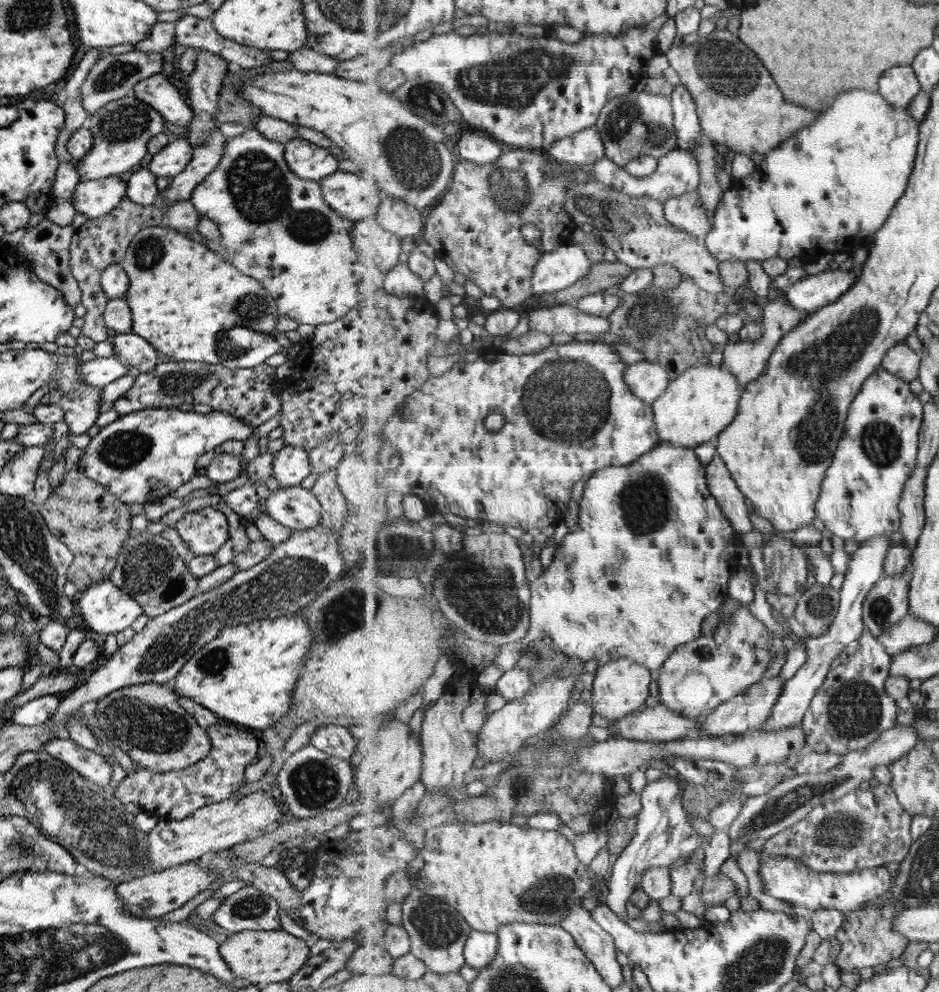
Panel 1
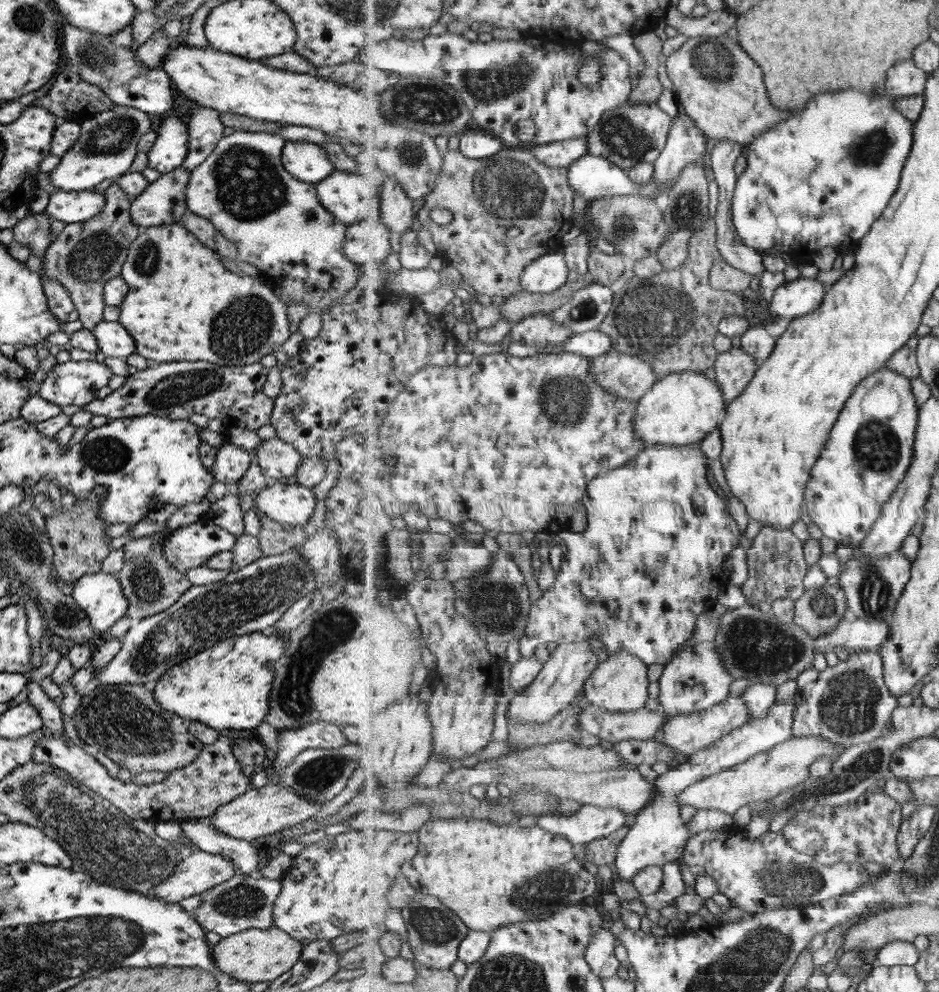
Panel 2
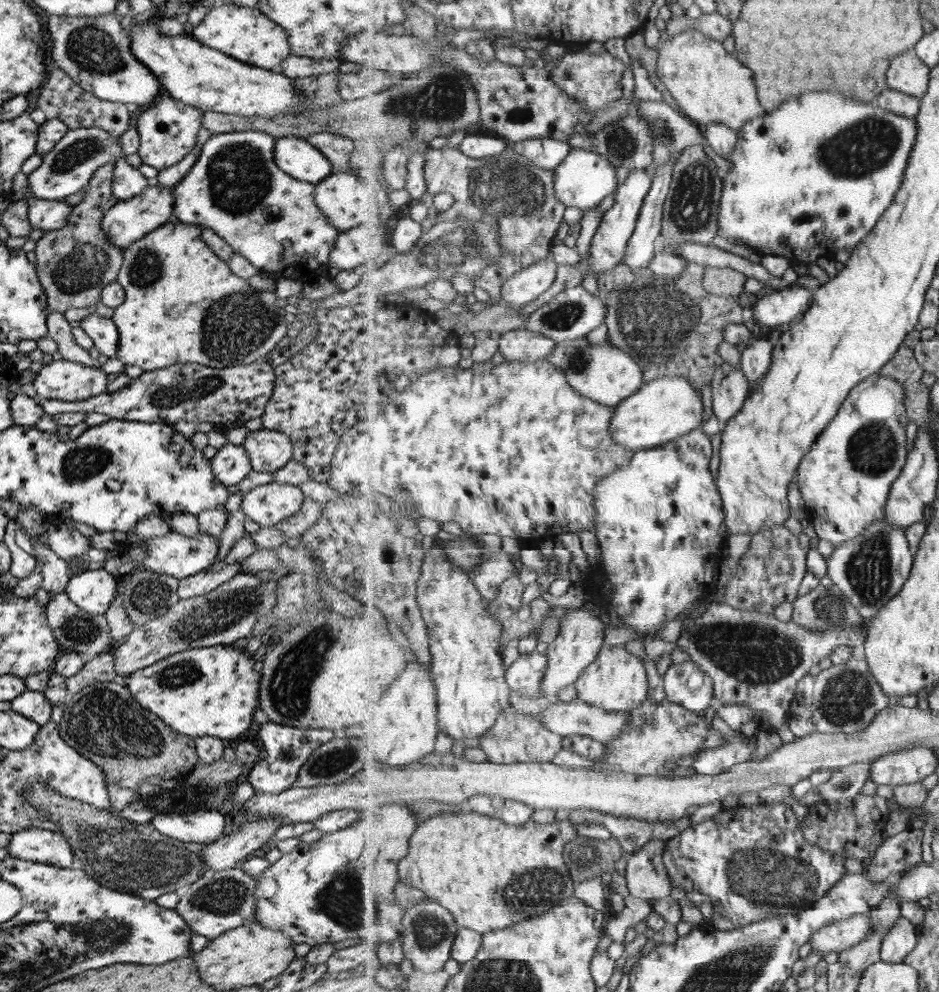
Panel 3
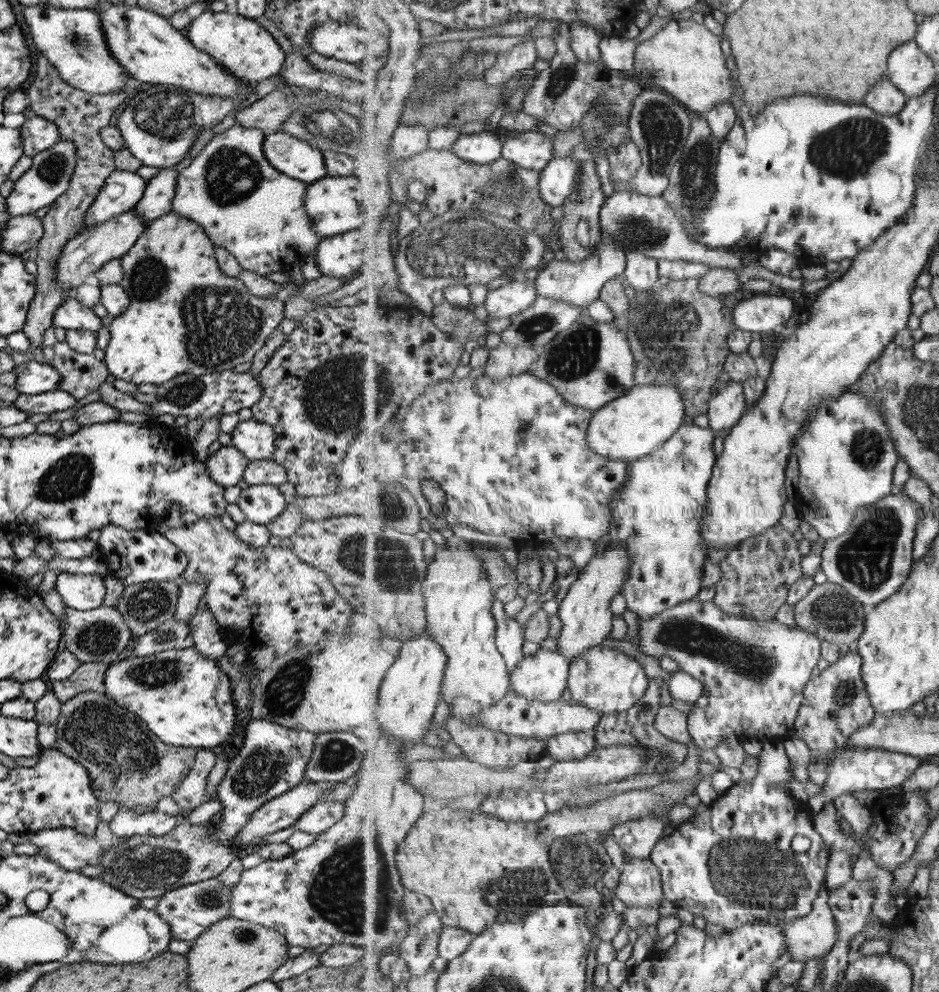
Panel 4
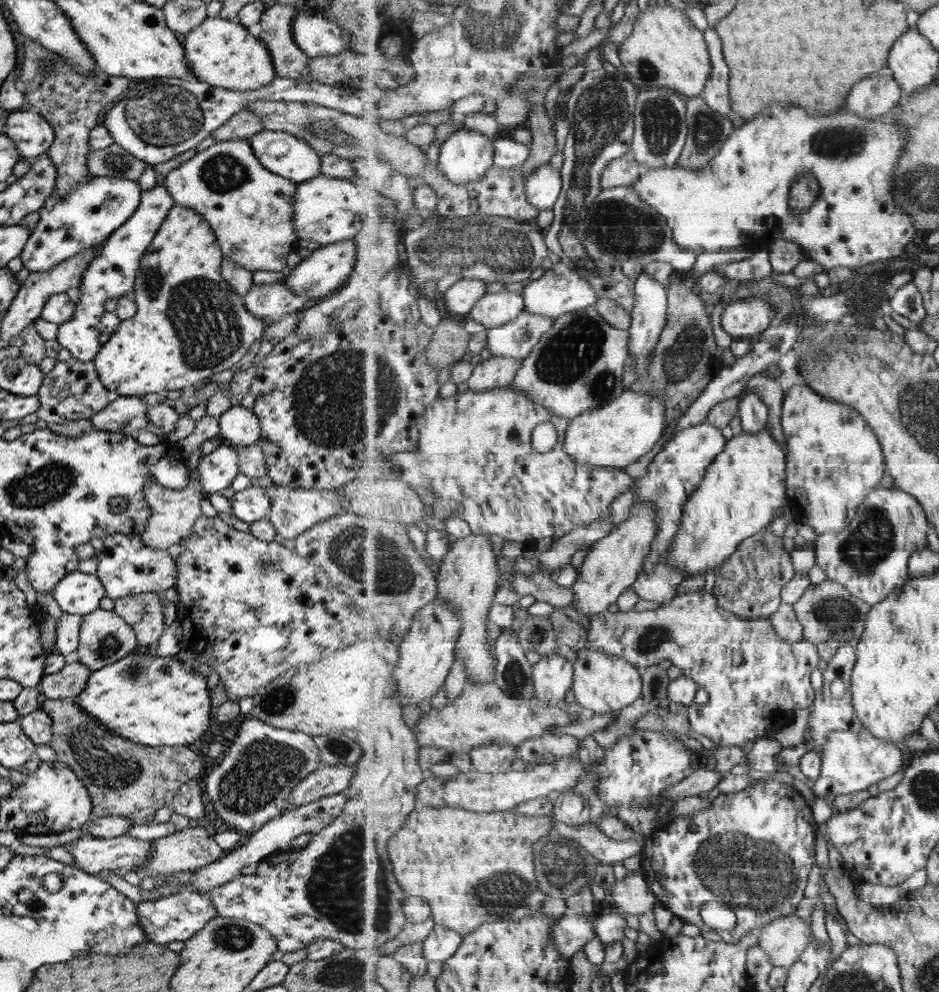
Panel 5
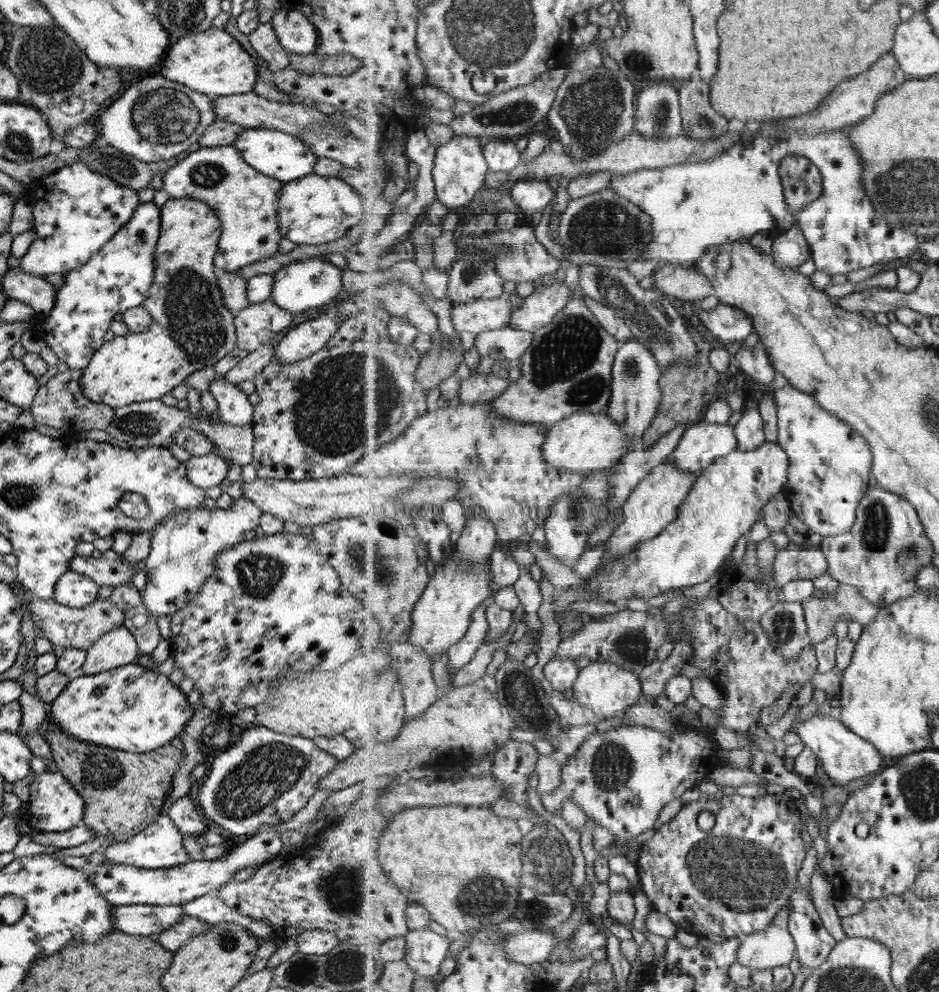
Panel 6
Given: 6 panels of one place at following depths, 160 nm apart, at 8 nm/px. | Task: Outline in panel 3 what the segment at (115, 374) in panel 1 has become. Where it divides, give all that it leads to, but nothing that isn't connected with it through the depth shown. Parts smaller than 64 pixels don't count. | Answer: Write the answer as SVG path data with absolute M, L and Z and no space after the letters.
M58 359L43 365L30 384L37 392L37 397L47 400L77 402L77 400L85 400L106 393L108 381L100 367L85 367L80 363Z

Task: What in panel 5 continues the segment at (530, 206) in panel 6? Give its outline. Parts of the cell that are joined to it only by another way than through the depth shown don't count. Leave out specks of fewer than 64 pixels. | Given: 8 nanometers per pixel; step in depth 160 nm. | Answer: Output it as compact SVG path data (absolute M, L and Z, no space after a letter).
M550 164L534 170L527 178L527 195L529 202L539 210L549 210L559 200L560 172L556 172Z

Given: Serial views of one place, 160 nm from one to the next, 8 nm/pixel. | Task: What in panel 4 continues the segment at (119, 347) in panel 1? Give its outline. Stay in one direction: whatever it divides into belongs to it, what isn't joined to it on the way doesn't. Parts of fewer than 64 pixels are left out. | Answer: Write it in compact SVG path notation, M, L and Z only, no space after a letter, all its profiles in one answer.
M74 296L67 297L53 311L52 326L64 329L85 329L96 336L100 318L89 307L80 304Z

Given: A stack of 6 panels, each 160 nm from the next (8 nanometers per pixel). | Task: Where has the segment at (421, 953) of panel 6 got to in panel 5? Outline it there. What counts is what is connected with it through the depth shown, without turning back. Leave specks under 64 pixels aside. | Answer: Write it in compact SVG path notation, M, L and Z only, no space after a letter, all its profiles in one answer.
M437 923L424 940L424 957L429 961L439 960L444 963L459 950L463 939L464 936L459 932Z

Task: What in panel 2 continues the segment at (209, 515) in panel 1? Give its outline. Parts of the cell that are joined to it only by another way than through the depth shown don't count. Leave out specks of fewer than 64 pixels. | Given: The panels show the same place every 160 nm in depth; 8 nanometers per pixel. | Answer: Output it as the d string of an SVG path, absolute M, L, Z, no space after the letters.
M200 520L181 526L165 535L159 544L164 559L177 571L204 566L208 558L231 550L236 537L212 523Z

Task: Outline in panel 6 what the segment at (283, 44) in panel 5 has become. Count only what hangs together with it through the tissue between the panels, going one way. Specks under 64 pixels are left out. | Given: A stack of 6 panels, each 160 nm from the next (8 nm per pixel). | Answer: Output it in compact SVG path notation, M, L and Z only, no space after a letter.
M271 22L259 24L248 36L251 48L264 60L270 73L285 68L288 64L287 52L275 38Z

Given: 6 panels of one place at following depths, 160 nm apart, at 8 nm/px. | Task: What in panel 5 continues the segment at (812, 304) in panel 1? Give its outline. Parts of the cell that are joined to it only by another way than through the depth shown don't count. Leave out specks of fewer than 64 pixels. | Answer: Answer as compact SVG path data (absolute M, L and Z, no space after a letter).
M763 298L736 299L731 305L725 305L721 313L721 328L734 339L752 339L769 328L776 313L776 307Z

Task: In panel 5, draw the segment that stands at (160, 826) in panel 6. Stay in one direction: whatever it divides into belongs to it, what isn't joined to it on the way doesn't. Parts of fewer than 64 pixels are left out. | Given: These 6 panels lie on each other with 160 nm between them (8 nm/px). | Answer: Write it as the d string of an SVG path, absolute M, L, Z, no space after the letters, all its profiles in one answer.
M121 835L115 838L86 836L67 844L73 868L95 875L105 870L135 869L151 859L149 841Z

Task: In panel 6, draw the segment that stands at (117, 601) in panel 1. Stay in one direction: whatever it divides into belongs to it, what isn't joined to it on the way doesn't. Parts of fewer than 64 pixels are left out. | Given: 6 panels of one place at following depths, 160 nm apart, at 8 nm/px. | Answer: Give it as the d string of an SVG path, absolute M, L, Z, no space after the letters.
M67 571L53 585L52 598L63 606L84 607L97 597L98 584L83 574Z

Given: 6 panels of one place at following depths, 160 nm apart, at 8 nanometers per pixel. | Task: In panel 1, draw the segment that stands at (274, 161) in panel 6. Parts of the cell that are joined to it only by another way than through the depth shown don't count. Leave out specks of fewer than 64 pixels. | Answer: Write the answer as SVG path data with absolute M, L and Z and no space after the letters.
M299 137L284 144L283 158L289 171L303 180L321 180L323 176L336 172L345 164L327 150L313 146L313 143Z

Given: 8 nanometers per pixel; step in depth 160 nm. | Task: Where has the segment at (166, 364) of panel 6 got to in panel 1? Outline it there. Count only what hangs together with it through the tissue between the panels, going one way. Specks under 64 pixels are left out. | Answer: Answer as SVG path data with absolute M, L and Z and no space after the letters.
M152 226L144 228L133 235L129 241L126 253L119 262L128 278L128 289L124 294L125 302L130 310L132 333L146 340L159 355L167 356L170 361L191 361L203 362L204 364L215 364L225 366L230 369L253 368L262 364L271 354L283 353L291 342L276 329L276 320L279 317L276 306L271 295L261 286L261 283L254 278L245 276L239 272L232 264L223 262L221 256L208 249L205 244L195 242L171 227Z

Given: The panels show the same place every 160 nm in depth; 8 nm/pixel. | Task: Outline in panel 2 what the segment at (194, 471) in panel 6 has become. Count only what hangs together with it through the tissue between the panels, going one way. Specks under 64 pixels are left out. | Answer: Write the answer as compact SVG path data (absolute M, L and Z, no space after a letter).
M223 442L214 454L209 472L217 482L236 482L241 479L249 466L249 455L247 451Z

